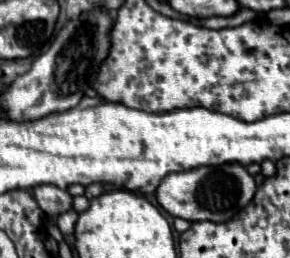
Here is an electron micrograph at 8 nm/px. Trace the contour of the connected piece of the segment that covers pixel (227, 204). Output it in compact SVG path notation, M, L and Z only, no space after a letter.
M230 162L222 166L200 166L200 168L168 174L164 182L160 182L156 190L156 198L160 206L172 216L190 222L200 222L200 220L226 222L252 200L254 192L256 192L254 176L250 176L242 164Z

